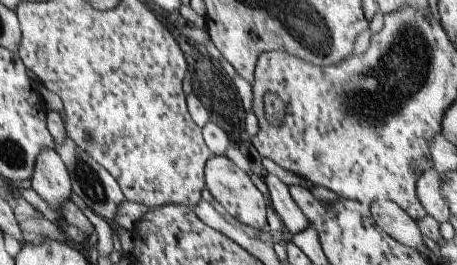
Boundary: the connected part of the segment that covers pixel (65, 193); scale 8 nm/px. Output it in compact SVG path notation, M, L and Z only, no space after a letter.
M44 149L37 157L31 187L52 209L59 212L60 205L70 199L73 190L72 178L56 151Z

